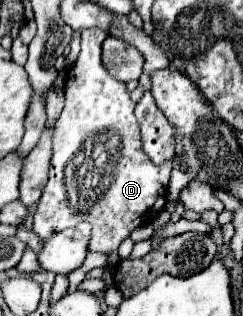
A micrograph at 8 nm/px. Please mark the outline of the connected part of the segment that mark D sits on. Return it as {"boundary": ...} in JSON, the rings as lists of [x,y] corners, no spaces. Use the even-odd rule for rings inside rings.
{"boundary":[[[87,28],[81,36],[81,54],[77,62],[67,70],[65,80],[65,106],[55,122],[53,156],[49,166],[49,182],[39,200],[39,208],[33,220],[33,232],[45,240],[59,230],[73,228],[81,222],[91,224],[91,250],[113,252],[129,234],[143,224],[149,224],[165,206],[167,184],[171,176],[171,162],[153,164],[143,152],[139,126],[135,120],[135,102],[129,98],[127,84],[109,76],[101,62],[101,44],[107,38],[107,30]]]}

